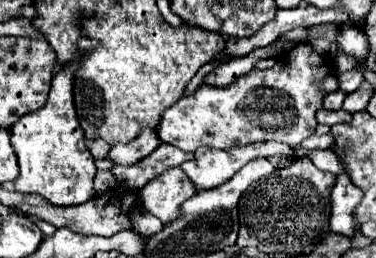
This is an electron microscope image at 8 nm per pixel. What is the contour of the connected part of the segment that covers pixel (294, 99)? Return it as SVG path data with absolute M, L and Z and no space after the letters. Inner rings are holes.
M301 42L291 48L289 62L277 60L275 66L267 70L253 68L225 88L199 86L191 96L175 102L159 120L159 138L185 152L195 152L199 146L227 150L261 140L299 146L305 138L315 134L315 112L323 108L323 98L335 88L339 88L339 84L331 58L313 50L309 42Z

